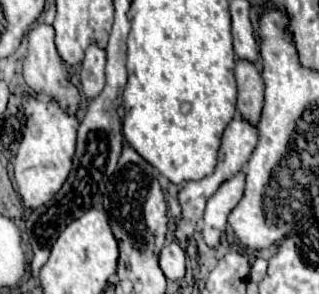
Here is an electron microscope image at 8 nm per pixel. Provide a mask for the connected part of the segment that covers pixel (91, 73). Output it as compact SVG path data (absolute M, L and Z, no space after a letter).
M90 45L86 49L86 57L82 61L82 71L80 71L82 89L84 89L84 95L88 99L98 97L102 93L102 89L104 89L104 83L106 83L104 65L106 65L104 49L100 49L96 45Z

